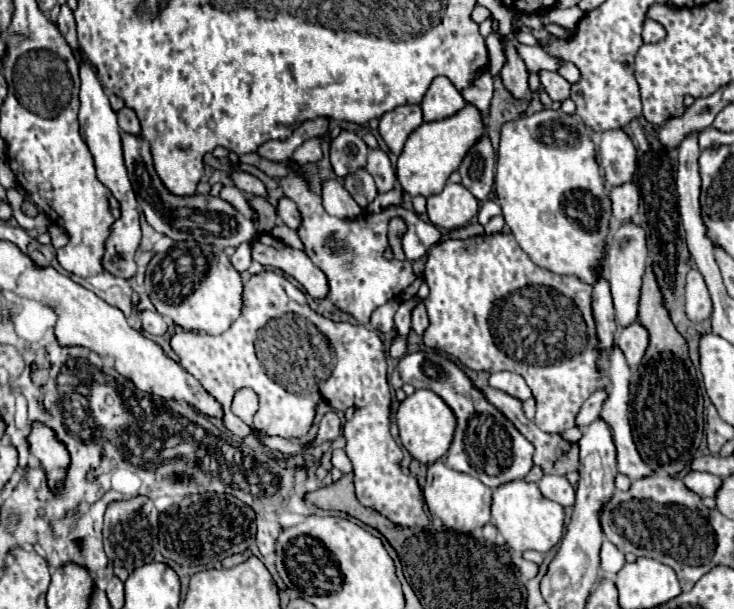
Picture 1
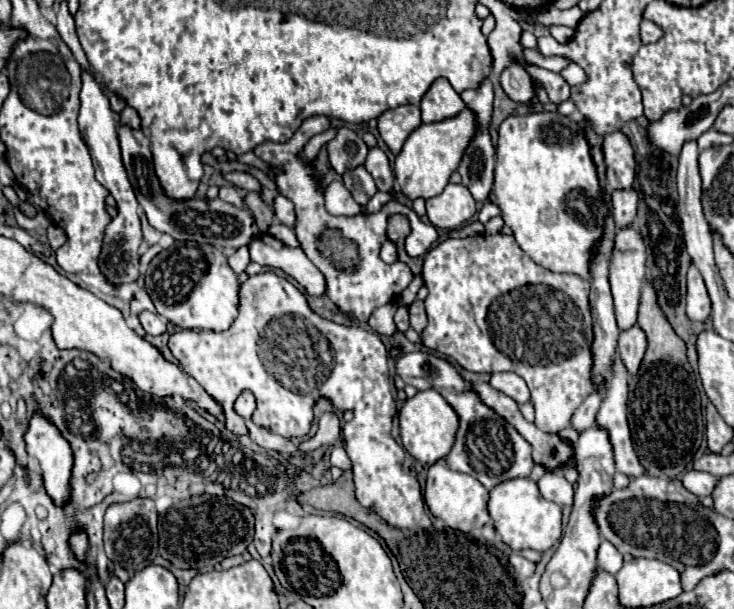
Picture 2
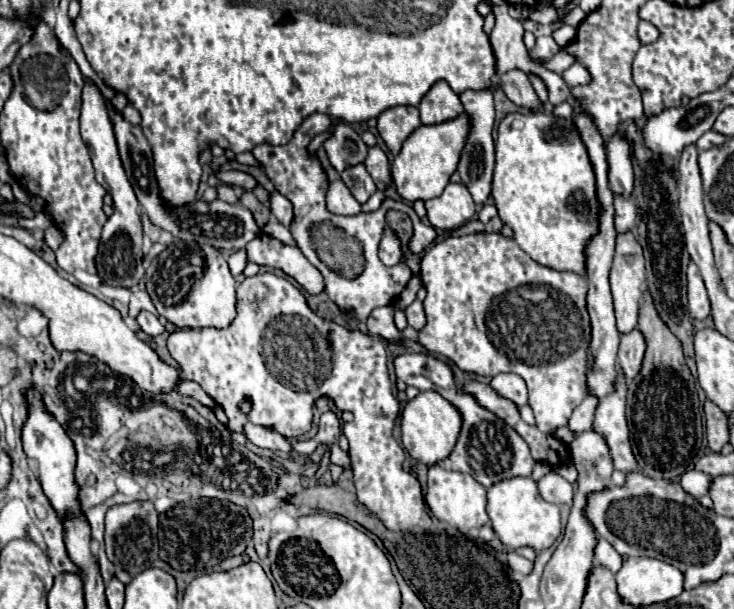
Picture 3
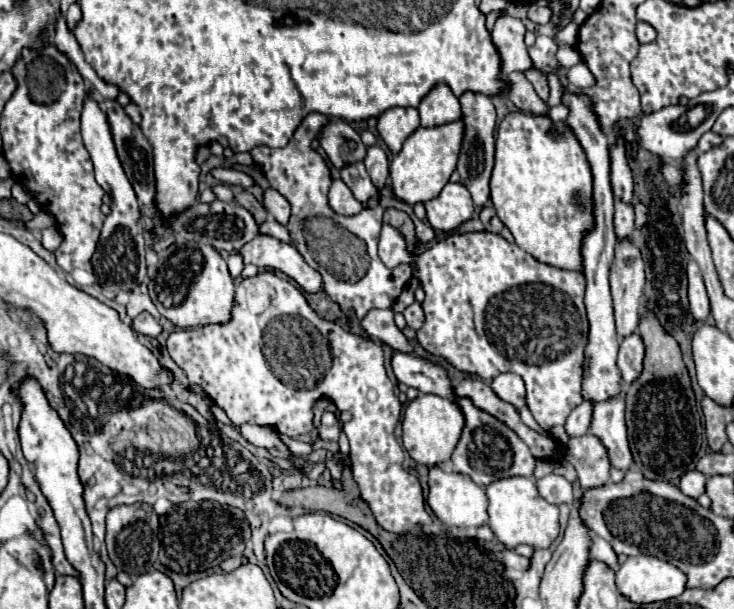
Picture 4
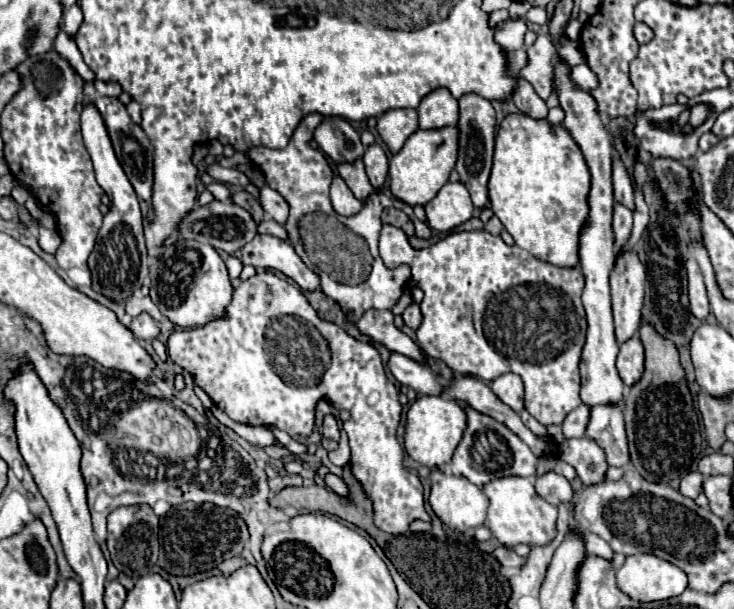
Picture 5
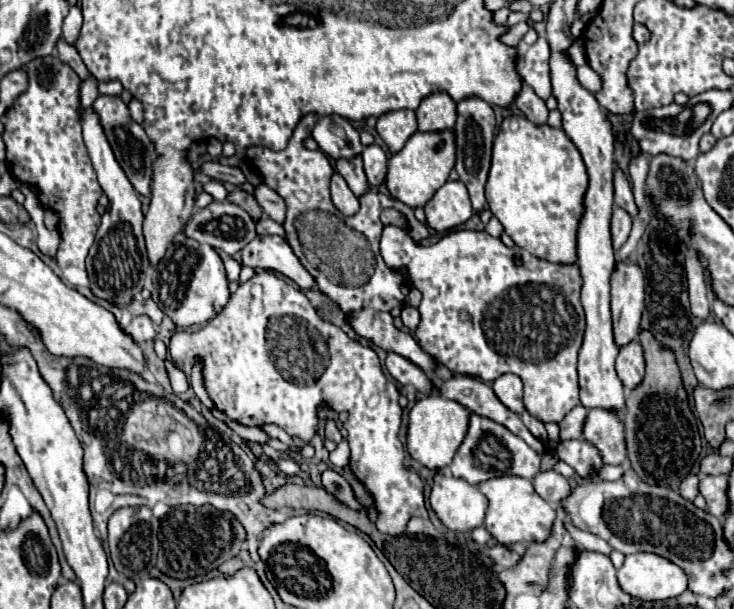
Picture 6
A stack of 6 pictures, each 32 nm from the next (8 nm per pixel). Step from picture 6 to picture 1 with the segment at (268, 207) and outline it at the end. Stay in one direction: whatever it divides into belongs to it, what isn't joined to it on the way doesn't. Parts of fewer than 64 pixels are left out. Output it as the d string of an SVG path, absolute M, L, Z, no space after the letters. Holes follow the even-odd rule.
M280 198L278 200L278 206L276 206L276 212L278 212L278 218L286 224L286 226L290 226L290 228L298 228L298 224L300 224L300 214L298 214L298 208L296 208L296 204L290 200L290 198Z

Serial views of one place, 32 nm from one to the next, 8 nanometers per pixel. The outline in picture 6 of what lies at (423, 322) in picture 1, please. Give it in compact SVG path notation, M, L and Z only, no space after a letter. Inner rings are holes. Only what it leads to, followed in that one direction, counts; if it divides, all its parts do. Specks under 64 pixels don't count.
M406 306L406 308L402 310L400 318L402 318L404 326L406 326L406 328L410 328L410 330L414 330L414 328L418 326L418 322L420 322L420 314L418 314L418 310L416 310L416 308L412 308L412 306Z

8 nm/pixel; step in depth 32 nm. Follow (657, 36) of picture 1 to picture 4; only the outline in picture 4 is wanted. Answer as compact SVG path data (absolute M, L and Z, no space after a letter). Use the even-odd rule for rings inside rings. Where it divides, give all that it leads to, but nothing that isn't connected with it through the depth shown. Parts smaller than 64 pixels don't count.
M638 22L638 26L636 26L636 36L638 36L638 42L640 42L640 44L646 44L646 42L652 42L652 40L656 38L656 30L654 30L650 24Z

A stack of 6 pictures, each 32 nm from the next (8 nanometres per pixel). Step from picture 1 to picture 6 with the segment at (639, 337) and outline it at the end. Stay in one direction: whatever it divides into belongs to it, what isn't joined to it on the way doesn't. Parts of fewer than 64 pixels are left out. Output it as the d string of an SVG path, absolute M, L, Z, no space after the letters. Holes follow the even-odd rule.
M638 340L620 348L620 354L616 358L616 374L626 390L634 390L640 386L644 378L644 358Z

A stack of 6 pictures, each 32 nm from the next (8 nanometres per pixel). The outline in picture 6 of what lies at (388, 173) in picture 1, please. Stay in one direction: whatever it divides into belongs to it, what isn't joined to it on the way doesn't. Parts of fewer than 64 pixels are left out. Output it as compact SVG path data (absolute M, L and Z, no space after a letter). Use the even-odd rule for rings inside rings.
M370 144L362 150L362 160L364 160L364 172L368 178L370 186L380 186L386 176L386 154L378 144Z

